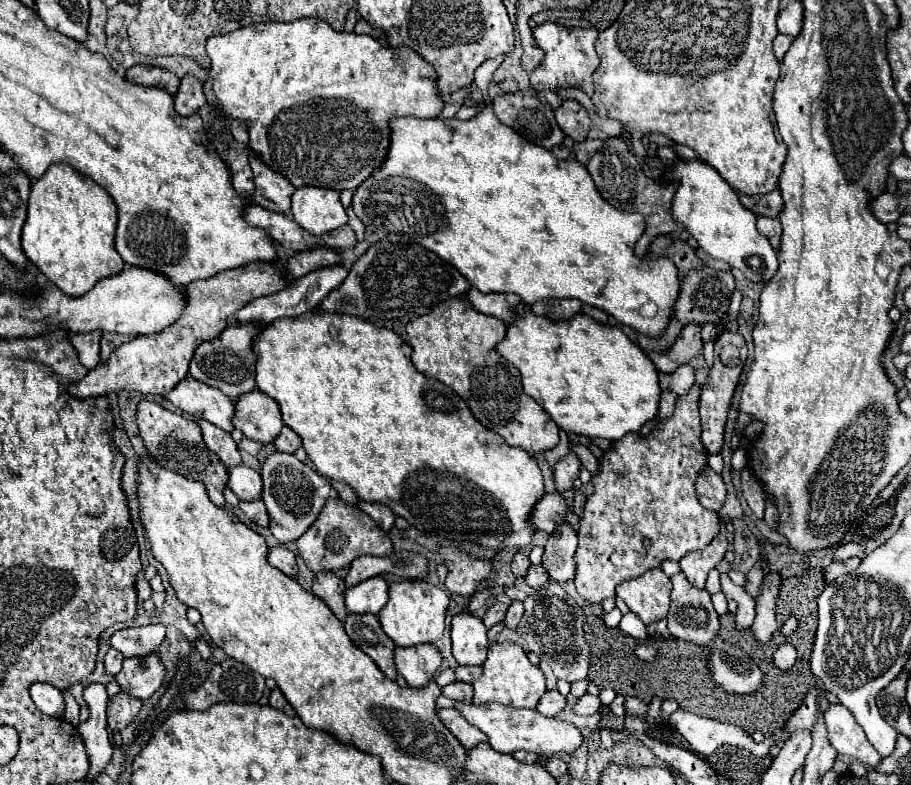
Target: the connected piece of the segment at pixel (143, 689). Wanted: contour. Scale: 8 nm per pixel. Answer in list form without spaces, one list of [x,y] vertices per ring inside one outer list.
[[[150,653],[146,657],[124,659],[124,667],[116,675],[116,681],[120,683],[122,691],[144,701],[162,687],[164,677],[166,677],[166,667],[160,655]]]

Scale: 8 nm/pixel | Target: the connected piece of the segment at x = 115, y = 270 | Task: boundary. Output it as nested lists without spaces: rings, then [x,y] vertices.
[[[56,163],[32,183],[22,249],[28,261],[64,295],[80,297],[100,279],[118,275],[124,269],[124,261],[114,247],[116,221],[116,205],[100,185],[70,165]]]

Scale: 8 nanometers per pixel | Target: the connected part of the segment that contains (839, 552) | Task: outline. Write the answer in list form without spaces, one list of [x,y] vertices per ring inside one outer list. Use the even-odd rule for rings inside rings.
[[[844,543],[844,545],[840,545],[840,547],[834,551],[834,559],[836,559],[836,561],[848,559],[848,557],[862,557],[862,549],[860,549],[858,543]]]

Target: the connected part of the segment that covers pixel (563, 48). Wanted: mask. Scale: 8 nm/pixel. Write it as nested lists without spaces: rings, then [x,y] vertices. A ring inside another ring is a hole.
[[[546,21],[538,27],[534,27],[534,37],[538,45],[546,51],[546,57],[538,69],[530,73],[530,85],[536,91],[550,89],[556,91],[558,87],[578,87],[582,89],[588,97],[592,97],[594,85],[592,85],[592,73],[598,69],[598,55],[594,51],[594,43],[598,37],[596,29],[584,29],[584,27],[564,27],[552,21]]]

